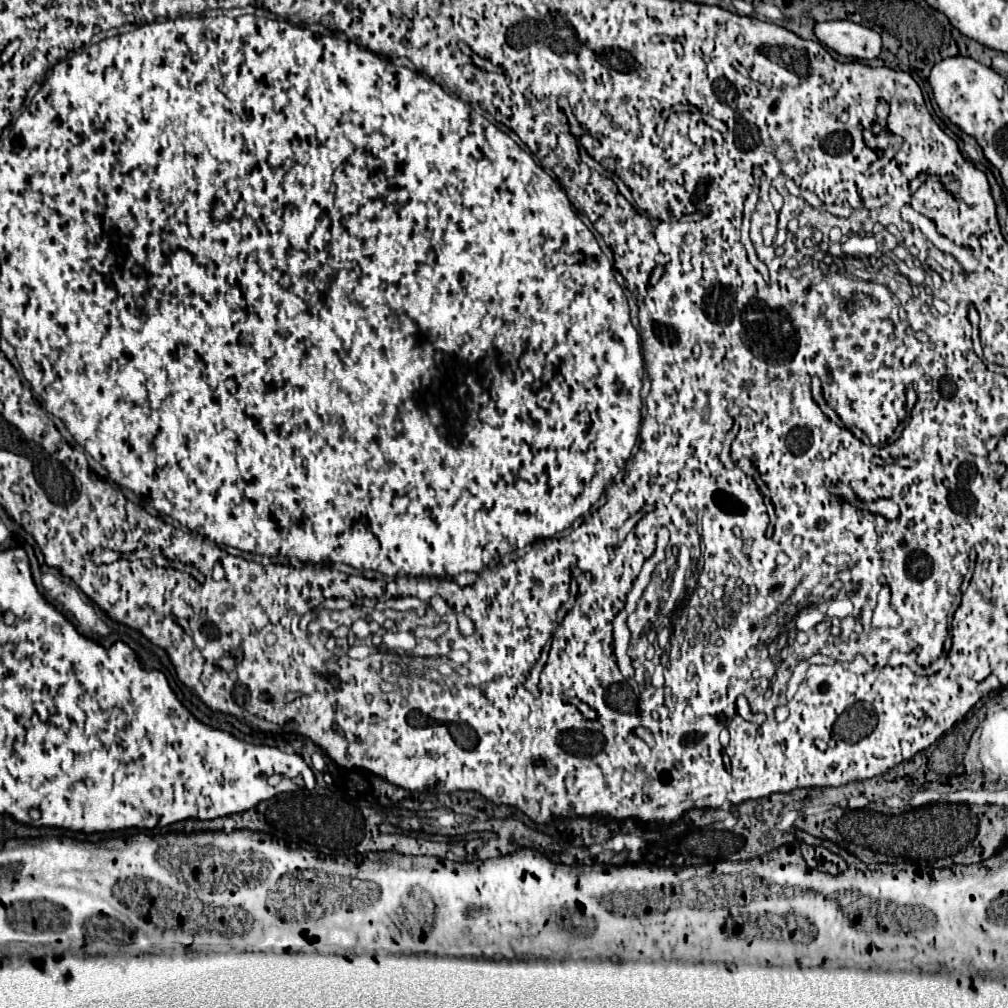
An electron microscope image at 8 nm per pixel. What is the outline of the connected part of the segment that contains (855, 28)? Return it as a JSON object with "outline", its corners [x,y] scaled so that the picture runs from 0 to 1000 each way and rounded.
{"outline":[[[842,20],[809,24],[811,38],[834,56],[850,60],[866,60],[874,54],[874,36],[854,24]]]}

